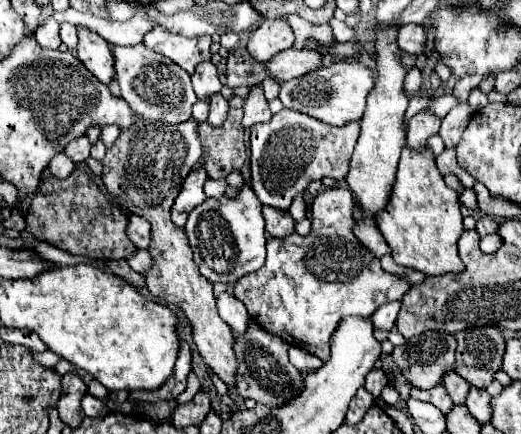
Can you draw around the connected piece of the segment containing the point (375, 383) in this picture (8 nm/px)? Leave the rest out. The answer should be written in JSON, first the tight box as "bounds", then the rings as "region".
{"bounds":[365,370,387,398],"region":[[[371,370],[365,378],[365,390],[371,392],[375,398],[381,394],[381,390],[387,386],[387,376],[383,370]]]}

